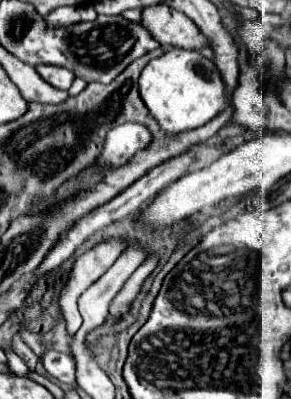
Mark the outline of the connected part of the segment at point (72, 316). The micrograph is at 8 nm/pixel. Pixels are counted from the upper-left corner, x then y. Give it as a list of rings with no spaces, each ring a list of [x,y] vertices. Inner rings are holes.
[[[113,239],[113,241],[97,245],[95,249],[87,251],[85,255],[81,255],[75,261],[75,267],[69,275],[67,287],[65,287],[65,291],[61,291],[61,297],[59,297],[61,299],[61,309],[65,311],[63,315],[65,315],[69,335],[75,335],[77,329],[81,327],[81,315],[77,311],[79,295],[87,287],[91,287],[117,261],[123,247],[125,247],[125,243]]]

